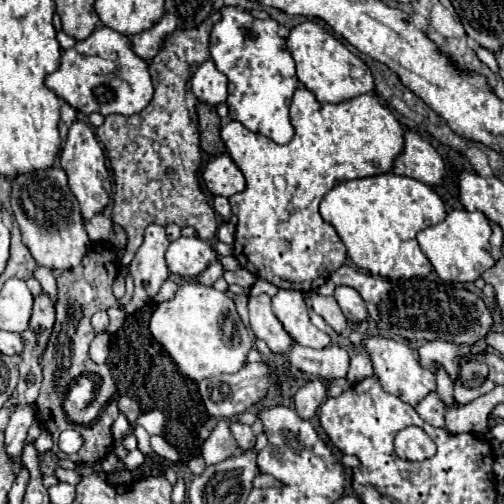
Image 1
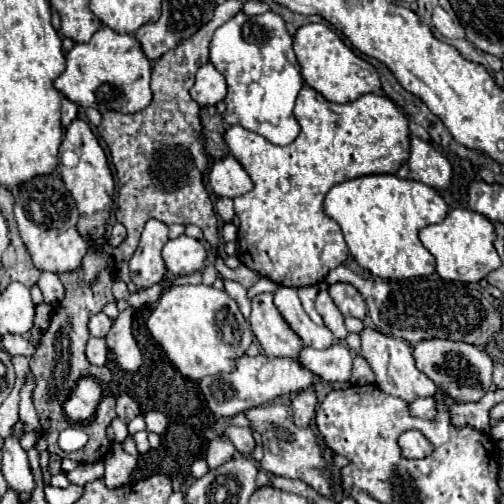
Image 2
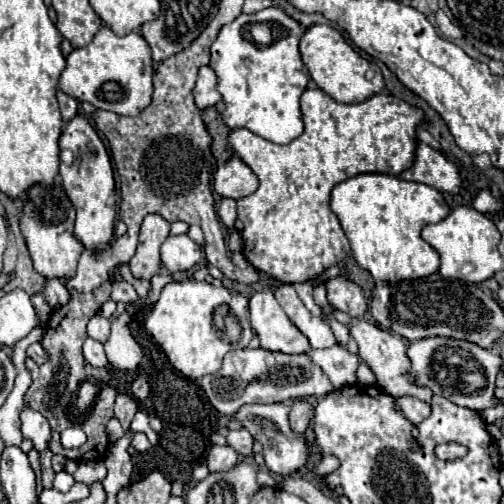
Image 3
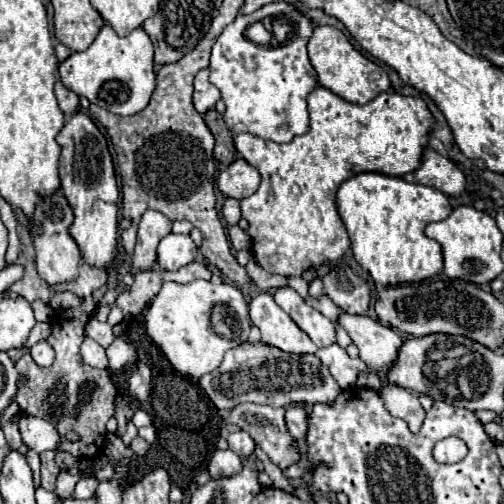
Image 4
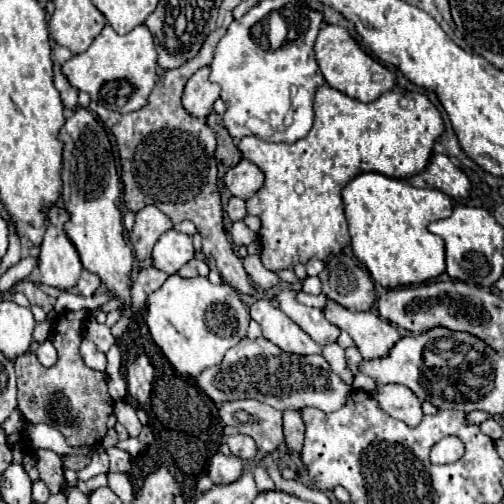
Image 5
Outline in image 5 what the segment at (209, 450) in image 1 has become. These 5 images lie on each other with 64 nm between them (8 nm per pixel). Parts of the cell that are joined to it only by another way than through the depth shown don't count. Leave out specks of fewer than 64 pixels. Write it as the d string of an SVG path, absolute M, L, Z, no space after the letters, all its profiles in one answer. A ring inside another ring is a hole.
M216 452L210 460L210 468L208 468L208 476L214 484L228 484L234 482L238 476L242 474L242 460L234 454L224 456L220 452Z

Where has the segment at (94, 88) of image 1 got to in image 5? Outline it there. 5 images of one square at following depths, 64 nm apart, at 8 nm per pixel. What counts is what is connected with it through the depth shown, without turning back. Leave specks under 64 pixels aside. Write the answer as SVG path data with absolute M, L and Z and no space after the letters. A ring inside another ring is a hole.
M106 24L86 52L76 54L62 64L62 72L68 82L76 90L86 92L92 102L120 114L136 112L148 102L156 84L156 48L152 34L146 26L136 26L132 32L120 36L110 24Z

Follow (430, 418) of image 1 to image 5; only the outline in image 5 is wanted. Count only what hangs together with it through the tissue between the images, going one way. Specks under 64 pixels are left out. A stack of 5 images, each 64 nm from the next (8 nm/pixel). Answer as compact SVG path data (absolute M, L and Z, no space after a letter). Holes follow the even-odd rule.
M380 384L376 392L372 392L372 396L376 396L384 412L406 422L410 428L416 428L416 424L420 424L424 416L420 400L416 400L416 396L412 396L412 392L408 392L408 388L400 384Z

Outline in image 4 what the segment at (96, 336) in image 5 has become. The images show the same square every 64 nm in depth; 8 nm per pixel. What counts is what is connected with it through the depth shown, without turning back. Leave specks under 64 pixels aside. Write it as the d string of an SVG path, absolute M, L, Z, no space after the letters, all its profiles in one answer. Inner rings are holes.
M92 318L86 326L86 336L90 336L92 340L96 340L100 346L108 348L114 340L114 334L112 334L112 326L108 322L100 322L96 318Z

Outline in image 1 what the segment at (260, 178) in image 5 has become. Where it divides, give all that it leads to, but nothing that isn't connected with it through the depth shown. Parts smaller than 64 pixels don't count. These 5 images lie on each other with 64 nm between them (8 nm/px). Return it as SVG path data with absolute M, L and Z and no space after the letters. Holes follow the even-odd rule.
M220 154L212 158L202 170L202 180L212 194L226 196L226 198L242 192L246 186L242 172L238 170L238 166L228 154Z

